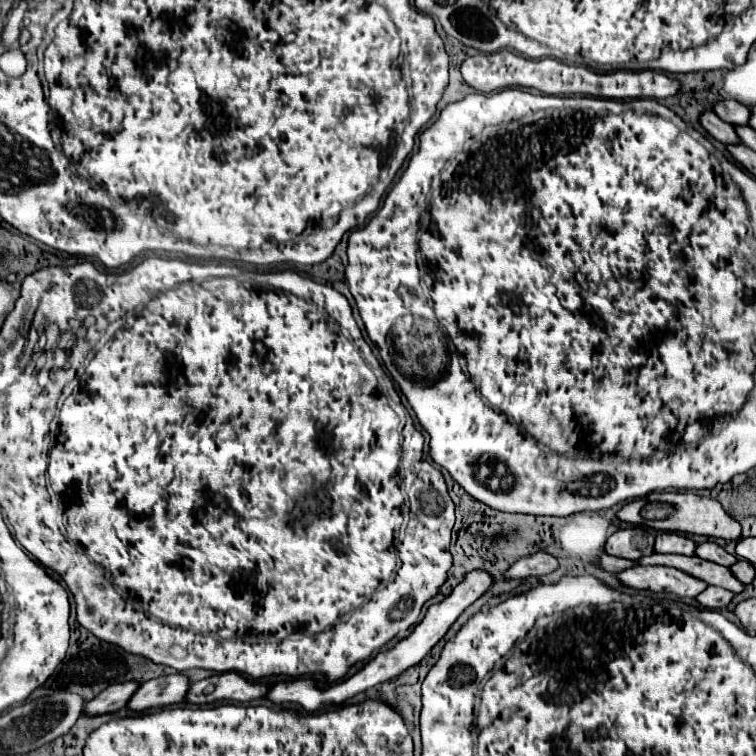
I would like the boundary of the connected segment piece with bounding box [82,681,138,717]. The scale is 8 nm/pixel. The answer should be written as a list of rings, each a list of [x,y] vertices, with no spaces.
[[[116,683],[104,689],[100,695],[96,695],[92,701],[84,703],[82,715],[94,717],[94,715],[104,715],[104,713],[116,713],[128,703],[128,697],[132,697],[134,689],[138,689],[138,683]]]

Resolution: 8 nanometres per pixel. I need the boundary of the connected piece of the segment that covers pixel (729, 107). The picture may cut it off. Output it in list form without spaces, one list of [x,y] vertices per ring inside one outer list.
[[[724,99],[712,105],[712,111],[726,123],[732,125],[746,125],[748,123],[748,107],[734,101],[734,99]]]

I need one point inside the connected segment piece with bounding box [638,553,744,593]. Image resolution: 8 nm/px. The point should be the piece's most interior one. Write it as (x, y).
(710, 573)

